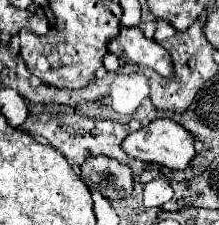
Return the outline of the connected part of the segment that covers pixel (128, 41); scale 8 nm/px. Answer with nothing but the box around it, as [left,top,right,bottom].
[108,26,174,76]

